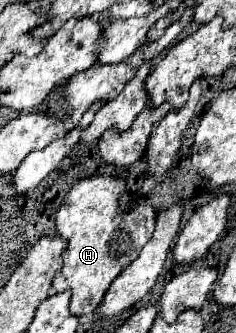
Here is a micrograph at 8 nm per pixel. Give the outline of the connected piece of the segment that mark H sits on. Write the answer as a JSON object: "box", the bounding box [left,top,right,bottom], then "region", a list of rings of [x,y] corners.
{"box":[52,176,156,316],"region":[[[92,176],[78,180],[66,200],[54,214],[56,234],[68,240],[68,248],[64,252],[64,266],[54,276],[52,288],[56,292],[70,290],[70,312],[74,316],[92,314],[102,296],[110,288],[112,280],[138,258],[142,246],[152,238],[156,216],[152,206],[138,206],[130,212],[118,212],[118,198],[126,192],[126,182],[112,176]]]}

